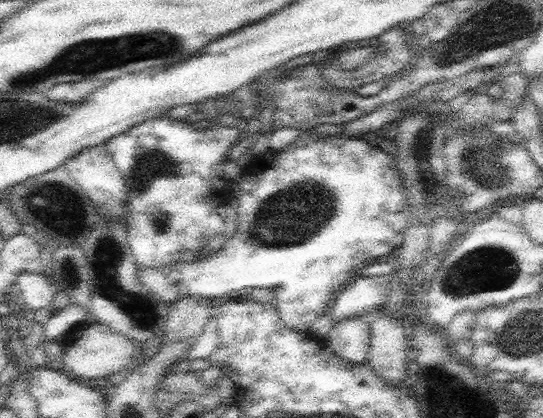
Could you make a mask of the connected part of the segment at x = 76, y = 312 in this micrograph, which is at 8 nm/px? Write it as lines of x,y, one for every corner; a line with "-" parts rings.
70,303
70,305
65,306
57,314
52,315
45,323
44,342
62,340
72,327
82,324
86,321
86,317
89,316
91,314
88,307

